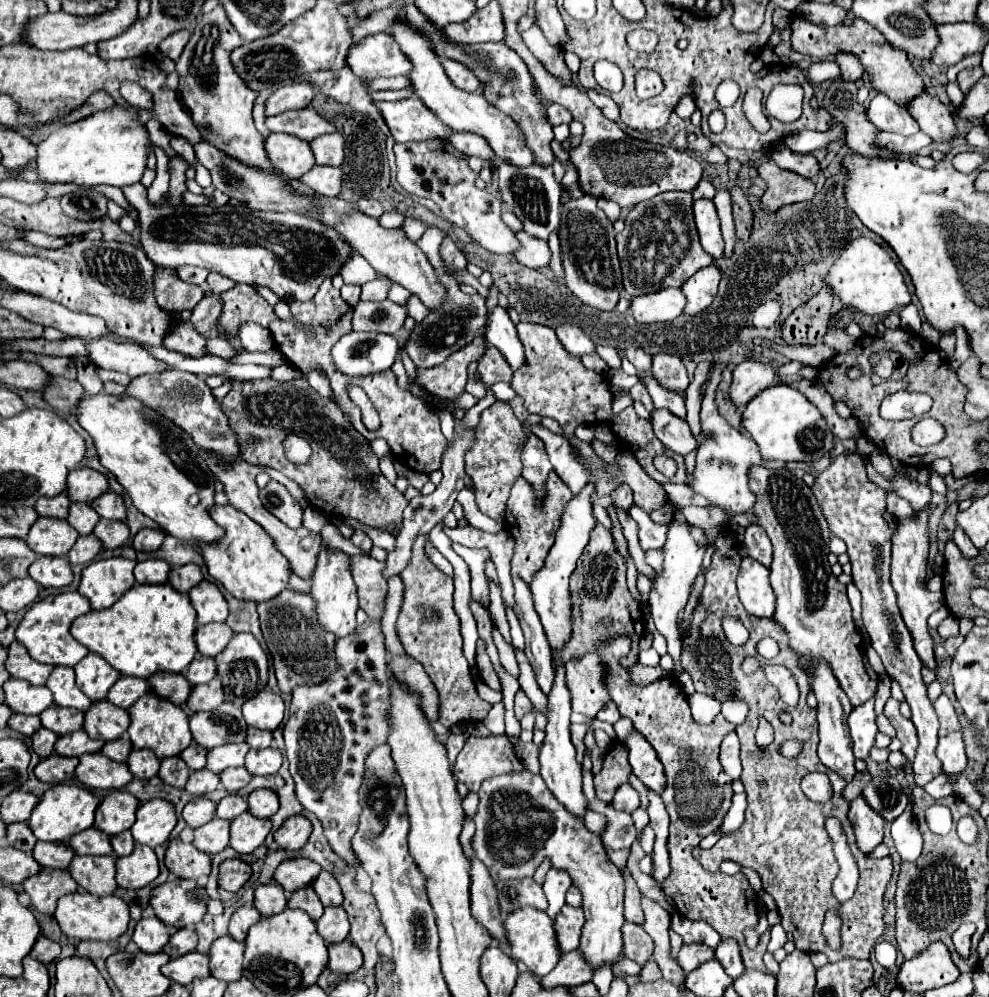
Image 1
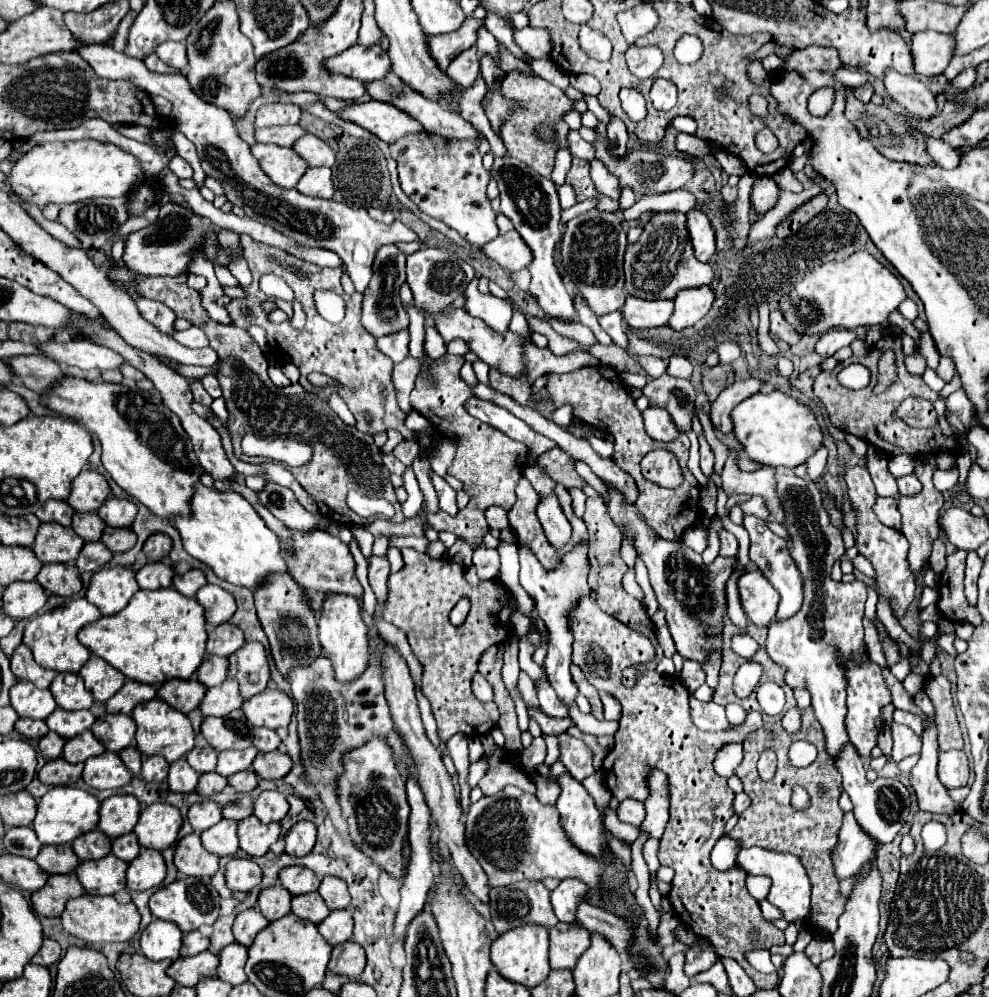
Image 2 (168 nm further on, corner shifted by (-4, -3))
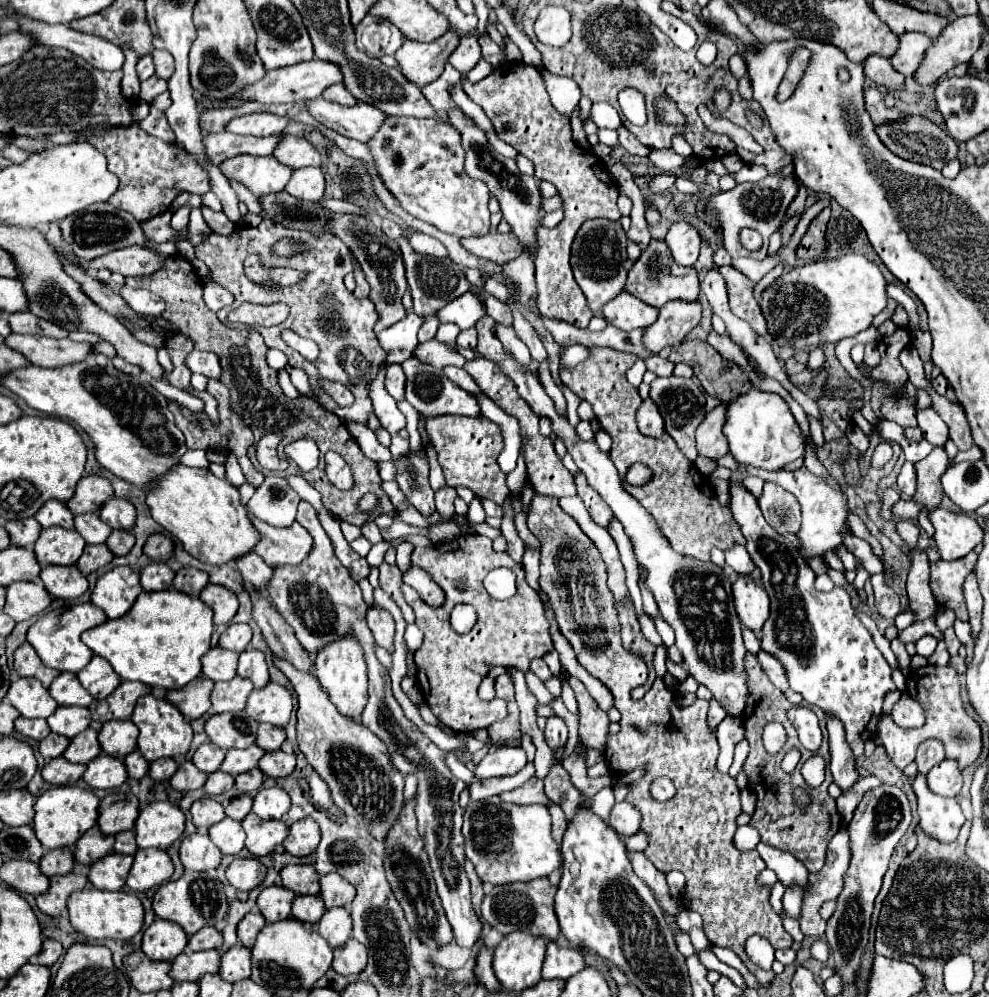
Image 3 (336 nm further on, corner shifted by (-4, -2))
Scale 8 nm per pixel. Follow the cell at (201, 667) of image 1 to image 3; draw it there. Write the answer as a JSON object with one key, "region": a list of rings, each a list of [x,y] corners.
{"region":[[[212,647],[202,657],[202,673],[212,681],[230,681],[236,675],[236,663],[238,663],[238,653]]]}

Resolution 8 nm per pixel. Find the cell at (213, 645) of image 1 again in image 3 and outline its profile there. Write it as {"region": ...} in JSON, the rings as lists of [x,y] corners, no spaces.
{"region":[[[230,625],[218,639],[218,647],[242,653],[252,639],[252,629],[248,625]]]}

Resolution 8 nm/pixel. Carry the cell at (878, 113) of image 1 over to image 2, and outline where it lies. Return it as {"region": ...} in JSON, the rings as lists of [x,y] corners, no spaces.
{"region":[[[928,140],[928,152],[934,156],[936,164],[944,170],[952,170],[960,164],[960,154],[954,146],[944,144],[944,140]]]}

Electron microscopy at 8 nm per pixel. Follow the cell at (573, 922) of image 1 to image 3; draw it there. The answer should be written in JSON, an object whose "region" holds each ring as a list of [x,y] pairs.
{"region":[[[556,941],[548,943],[546,949],[546,961],[544,961],[544,969],[542,969],[542,977],[544,979],[570,979],[572,975],[576,975],[578,971],[582,971],[586,967],[584,961],[584,951],[578,947],[564,947],[558,945]]]}

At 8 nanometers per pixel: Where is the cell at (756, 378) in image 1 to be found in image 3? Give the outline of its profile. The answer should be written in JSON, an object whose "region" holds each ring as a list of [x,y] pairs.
{"region":[[[722,401],[710,413],[706,413],[702,425],[696,431],[696,447],[700,455],[710,459],[720,459],[722,455],[728,453],[728,441],[724,439],[722,433],[726,411],[728,411],[728,403]]]}

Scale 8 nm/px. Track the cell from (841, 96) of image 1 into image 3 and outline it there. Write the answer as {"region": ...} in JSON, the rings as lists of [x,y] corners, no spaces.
{"region":[[[906,115],[904,119],[900,119],[898,123],[882,123],[876,125],[876,135],[880,137],[880,141],[898,157],[914,161],[914,163],[924,163],[930,165],[934,169],[942,169],[944,163],[948,163],[950,159],[956,157],[958,153],[958,145],[956,141],[936,123],[932,123],[926,117],[920,115]]]}

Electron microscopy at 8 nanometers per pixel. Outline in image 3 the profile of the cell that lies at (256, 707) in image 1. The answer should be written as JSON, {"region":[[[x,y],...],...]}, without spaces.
{"region":[[[268,683],[264,689],[252,691],[246,703],[246,713],[258,723],[286,727],[292,711],[292,695],[278,683]]]}

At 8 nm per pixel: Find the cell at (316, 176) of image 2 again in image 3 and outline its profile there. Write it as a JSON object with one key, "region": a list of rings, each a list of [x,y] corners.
{"region":[[[302,167],[292,173],[286,191],[302,201],[320,201],[324,197],[324,173],[320,167]]]}

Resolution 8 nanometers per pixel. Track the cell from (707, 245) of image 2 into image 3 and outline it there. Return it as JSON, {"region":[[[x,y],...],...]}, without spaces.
{"region":[[[674,223],[666,233],[666,243],[678,265],[694,265],[700,253],[700,233],[690,223]]]}

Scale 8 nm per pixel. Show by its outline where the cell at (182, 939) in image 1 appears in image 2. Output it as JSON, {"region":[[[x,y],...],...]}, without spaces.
{"region":[[[190,932],[184,942],[182,942],[182,950],[180,950],[180,956],[194,956],[194,954],[200,954],[204,950],[208,950],[210,946],[210,940],[206,936],[202,936],[200,932]]]}

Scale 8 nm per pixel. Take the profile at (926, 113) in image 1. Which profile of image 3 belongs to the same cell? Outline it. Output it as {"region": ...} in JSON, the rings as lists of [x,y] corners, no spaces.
{"region":[[[870,55],[864,61],[864,73],[868,79],[872,79],[876,85],[882,85],[886,89],[904,89],[904,75],[900,75],[888,59],[880,55]]]}

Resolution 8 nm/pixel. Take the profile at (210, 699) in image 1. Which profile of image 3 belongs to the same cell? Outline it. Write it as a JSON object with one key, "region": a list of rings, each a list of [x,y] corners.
{"region":[[[234,677],[230,681],[216,683],[214,691],[210,695],[212,713],[242,711],[250,693],[252,693],[252,683],[242,677]]]}

